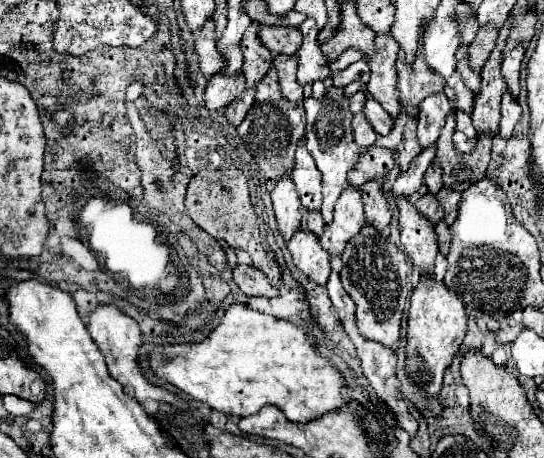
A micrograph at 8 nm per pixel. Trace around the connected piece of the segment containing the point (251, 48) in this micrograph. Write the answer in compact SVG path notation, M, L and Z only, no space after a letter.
M252 22L248 32L244 32L244 40L242 40L242 52L244 52L242 72L246 76L246 86L248 88L254 88L266 76L266 72L272 64L270 50L260 44L258 28L260 28L260 24Z

